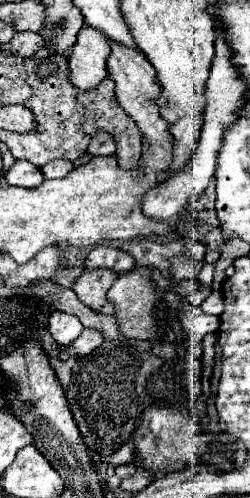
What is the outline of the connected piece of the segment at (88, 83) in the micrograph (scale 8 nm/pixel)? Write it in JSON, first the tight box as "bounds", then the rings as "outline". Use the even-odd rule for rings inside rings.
{"bounds":[68,26,110,90],"outline":[[[84,26],[78,32],[78,42],[68,56],[70,82],[80,90],[94,90],[106,78],[106,58],[110,44],[104,32]]]}

